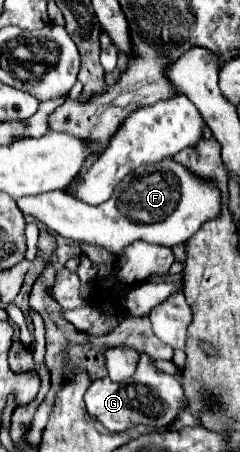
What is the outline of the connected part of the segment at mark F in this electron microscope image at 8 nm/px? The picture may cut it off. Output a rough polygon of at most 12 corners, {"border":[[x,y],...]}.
{"border":[[173,158],[139,166],[89,208],[61,190],[23,216],[117,256],[187,242],[221,214],[221,190]]}

